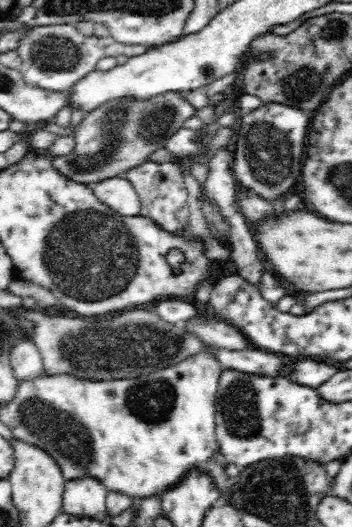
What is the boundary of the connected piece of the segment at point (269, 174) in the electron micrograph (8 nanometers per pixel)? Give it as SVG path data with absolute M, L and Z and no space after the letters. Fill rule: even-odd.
M273 102L239 115L231 149L232 172L242 190L251 191L265 200L279 200L293 188L305 156L309 120L311 116L305 111Z

